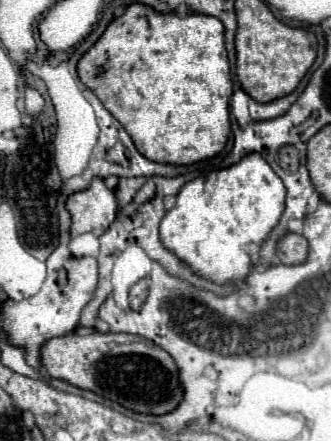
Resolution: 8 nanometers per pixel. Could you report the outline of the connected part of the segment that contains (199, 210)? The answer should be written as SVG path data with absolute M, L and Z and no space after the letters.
M252 152L230 168L186 182L176 194L176 206L160 222L160 238L178 258L186 258L196 274L216 284L242 280L254 268L244 246L268 238L284 210L284 196L282 180L258 152Z

